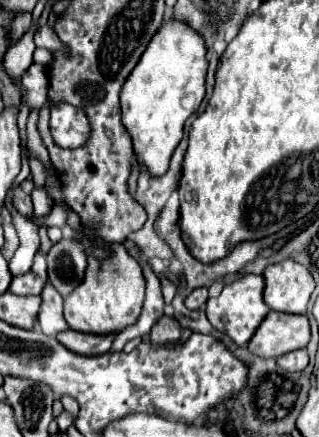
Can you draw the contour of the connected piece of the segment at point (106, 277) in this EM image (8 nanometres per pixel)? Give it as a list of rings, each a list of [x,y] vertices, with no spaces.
[[[107,244],[105,250],[109,250],[105,260],[89,256],[83,282],[65,296],[65,320],[71,330],[111,334],[121,332],[127,324],[133,324],[139,318],[145,296],[143,270],[123,244]]]

